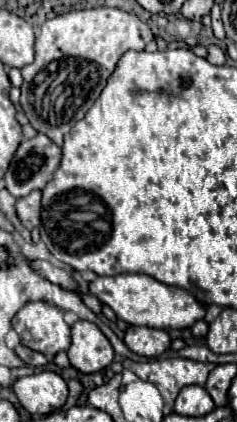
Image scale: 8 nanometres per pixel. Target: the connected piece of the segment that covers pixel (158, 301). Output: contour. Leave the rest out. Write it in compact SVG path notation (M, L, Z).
M123 273L111 277L97 277L89 283L89 291L101 303L109 305L115 311L115 315L129 325L147 325L157 329L185 329L205 317L205 307L189 291L165 285L149 275Z

